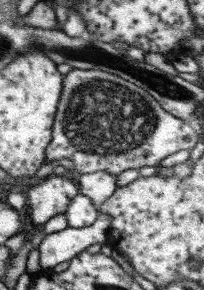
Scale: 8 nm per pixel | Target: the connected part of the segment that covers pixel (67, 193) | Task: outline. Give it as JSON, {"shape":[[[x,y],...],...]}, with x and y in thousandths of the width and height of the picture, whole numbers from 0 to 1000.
{"shape":[[[328,600],[235,607],[152,638],[123,693],[152,717],[157,762],[221,772],[279,734],[319,734],[338,697],[387,666],[392,645]]]}

